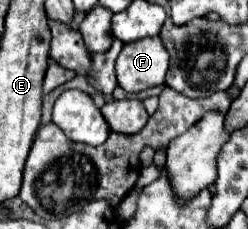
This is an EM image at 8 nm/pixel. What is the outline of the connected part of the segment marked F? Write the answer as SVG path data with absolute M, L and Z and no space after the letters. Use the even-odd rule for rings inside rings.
M160 36L124 44L116 60L118 84L126 92L140 92L164 84L166 70L168 70L168 52Z

